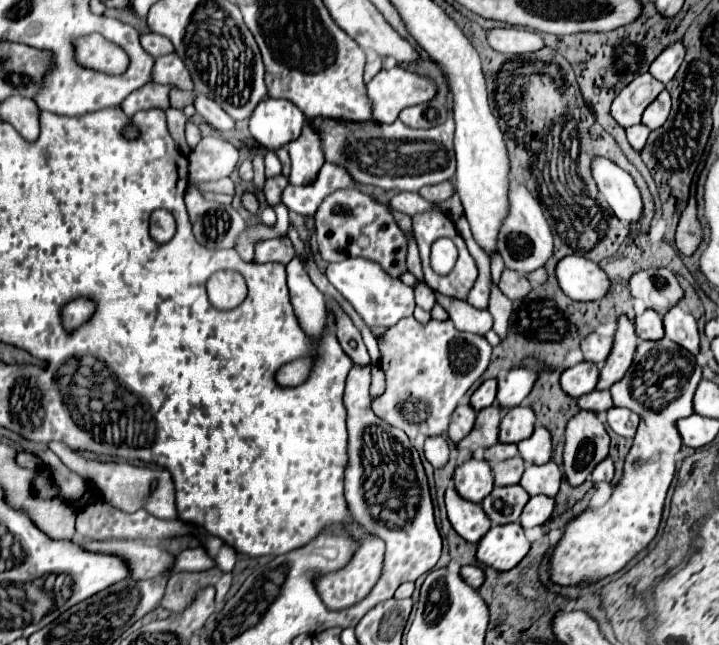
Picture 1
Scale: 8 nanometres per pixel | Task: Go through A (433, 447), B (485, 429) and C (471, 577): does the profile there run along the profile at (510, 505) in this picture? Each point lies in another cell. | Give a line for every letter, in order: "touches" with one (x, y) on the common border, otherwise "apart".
A: apart
B: apart
C: apart

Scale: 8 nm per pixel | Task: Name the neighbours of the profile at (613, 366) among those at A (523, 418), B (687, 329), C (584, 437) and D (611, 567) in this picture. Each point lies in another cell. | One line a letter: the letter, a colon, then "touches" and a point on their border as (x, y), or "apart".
A: apart
B: apart
C: apart
D: touches (629, 368)

